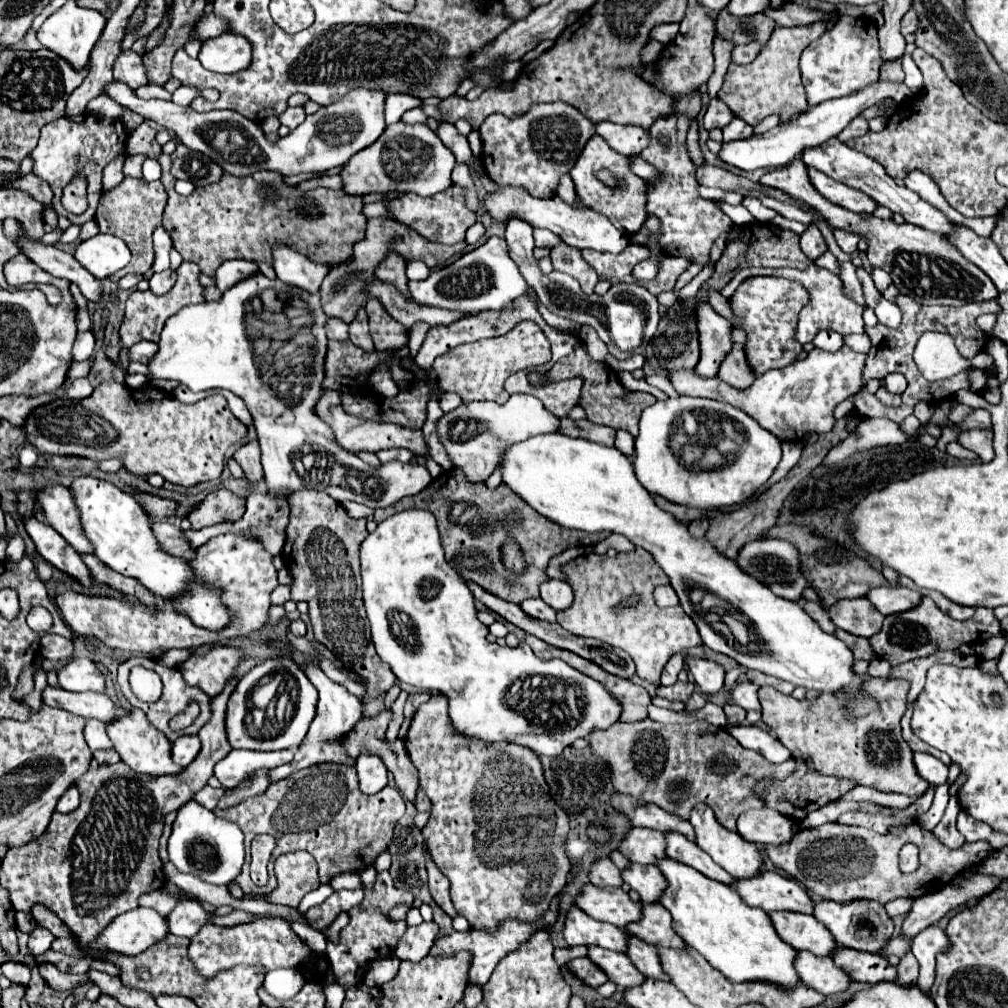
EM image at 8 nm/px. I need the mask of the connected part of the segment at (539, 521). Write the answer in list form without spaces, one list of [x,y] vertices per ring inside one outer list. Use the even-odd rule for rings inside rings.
[[[454,467],[454,469],[446,471],[444,475],[440,475],[438,479],[434,479],[422,493],[402,499],[388,509],[376,509],[374,519],[376,519],[376,523],[380,523],[386,517],[390,517],[392,513],[398,513],[398,511],[410,509],[410,507],[428,509],[434,513],[434,517],[438,521],[442,547],[446,551],[446,561],[450,563],[450,567],[460,571],[460,575],[464,579],[474,581],[488,593],[500,597],[504,601],[516,603],[516,605],[520,605],[524,599],[538,597],[540,583],[544,579],[548,579],[546,563],[550,561],[550,557],[554,557],[570,547],[596,545],[598,541],[602,541],[610,535],[606,531],[584,533],[584,531],[560,527],[558,523],[548,521],[546,517],[542,517],[540,513],[530,509],[530,505],[526,505],[526,501],[522,501],[522,497],[518,497],[508,485],[502,483],[496,489],[488,489],[486,483],[470,483],[464,477],[462,469],[458,469],[458,467]],[[506,537],[514,537],[522,545],[522,553],[528,563],[528,569],[524,575],[514,575],[514,573],[506,571],[502,565],[500,545]]]

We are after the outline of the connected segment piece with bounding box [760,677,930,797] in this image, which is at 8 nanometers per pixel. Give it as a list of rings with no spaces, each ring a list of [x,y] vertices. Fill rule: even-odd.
[[[868,679],[864,681],[862,691],[878,701],[878,711],[864,717],[848,717],[844,695],[820,695],[814,701],[798,701],[774,687],[762,687],[762,721],[770,729],[774,727],[778,741],[790,749],[792,757],[812,757],[814,767],[822,775],[854,779],[858,785],[876,787],[886,793],[920,797],[930,785],[914,773],[912,751],[900,733],[900,719],[906,711],[908,689],[910,681],[906,679]]]

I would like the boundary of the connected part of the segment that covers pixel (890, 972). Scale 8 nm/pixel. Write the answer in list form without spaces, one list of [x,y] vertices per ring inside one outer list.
[[[838,947],[832,959],[854,981],[862,981],[870,985],[876,985],[880,981],[896,981],[896,967],[876,953],[872,955],[872,953],[862,953],[856,949]]]

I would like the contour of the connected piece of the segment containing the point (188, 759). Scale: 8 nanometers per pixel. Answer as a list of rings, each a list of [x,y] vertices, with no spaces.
[[[184,735],[174,741],[172,759],[178,765],[190,765],[196,759],[198,751],[200,751],[200,739],[196,735]]]

